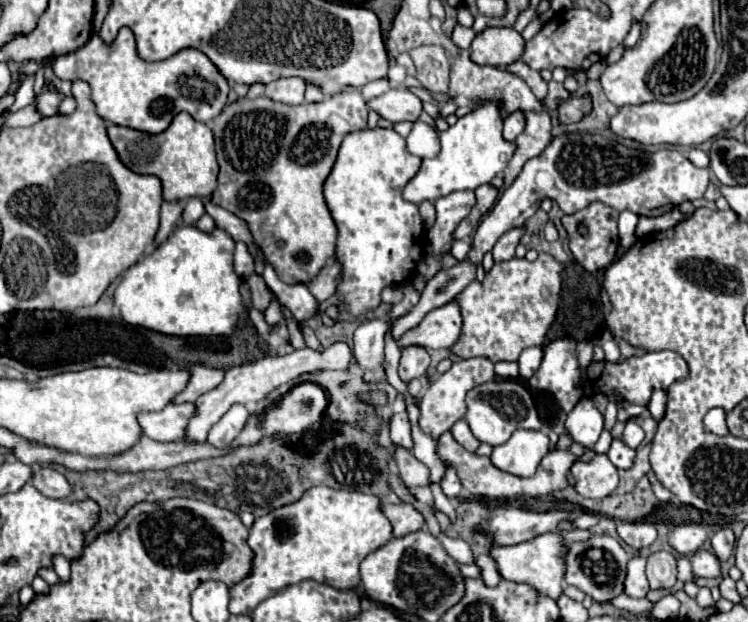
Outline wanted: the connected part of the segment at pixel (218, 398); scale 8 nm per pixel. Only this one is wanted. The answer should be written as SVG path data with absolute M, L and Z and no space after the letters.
M338 342L338 344L332 344L330 348L326 348L324 352L316 352L316 350L310 350L310 348L302 348L302 350L296 350L288 356L266 356L258 362L252 362L252 364L244 364L244 366L234 366L230 370L226 370L224 374L224 380L220 386L212 388L210 392L202 394L194 404L196 404L196 412L194 416L190 418L186 430L184 430L184 438L182 442L184 444L202 444L208 436L208 430L234 406L234 404L248 404L248 402L258 402L262 398L266 398L272 390L276 390L280 384L284 382L290 382L294 378L298 378L300 374L306 374L306 372L314 372L318 368L322 370L346 370L346 366L354 362L352 358L352 352L350 348L344 344L344 342Z

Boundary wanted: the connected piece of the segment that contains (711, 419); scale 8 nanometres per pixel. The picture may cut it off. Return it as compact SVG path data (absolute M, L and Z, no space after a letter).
M712 408L704 418L704 426L708 426L708 430L712 430L714 434L726 434L724 412L720 408Z

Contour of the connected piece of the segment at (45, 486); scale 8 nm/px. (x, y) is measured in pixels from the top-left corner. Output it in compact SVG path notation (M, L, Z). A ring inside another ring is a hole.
M48 466L44 468L36 468L34 476L32 476L32 486L36 486L44 496L48 498L58 498L64 500L72 494L72 486L68 484L68 480L56 472L56 470L48 470Z

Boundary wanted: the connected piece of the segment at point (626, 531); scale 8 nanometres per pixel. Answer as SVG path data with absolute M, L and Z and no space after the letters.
M618 522L618 534L634 550L648 548L656 540L656 528L652 522Z

